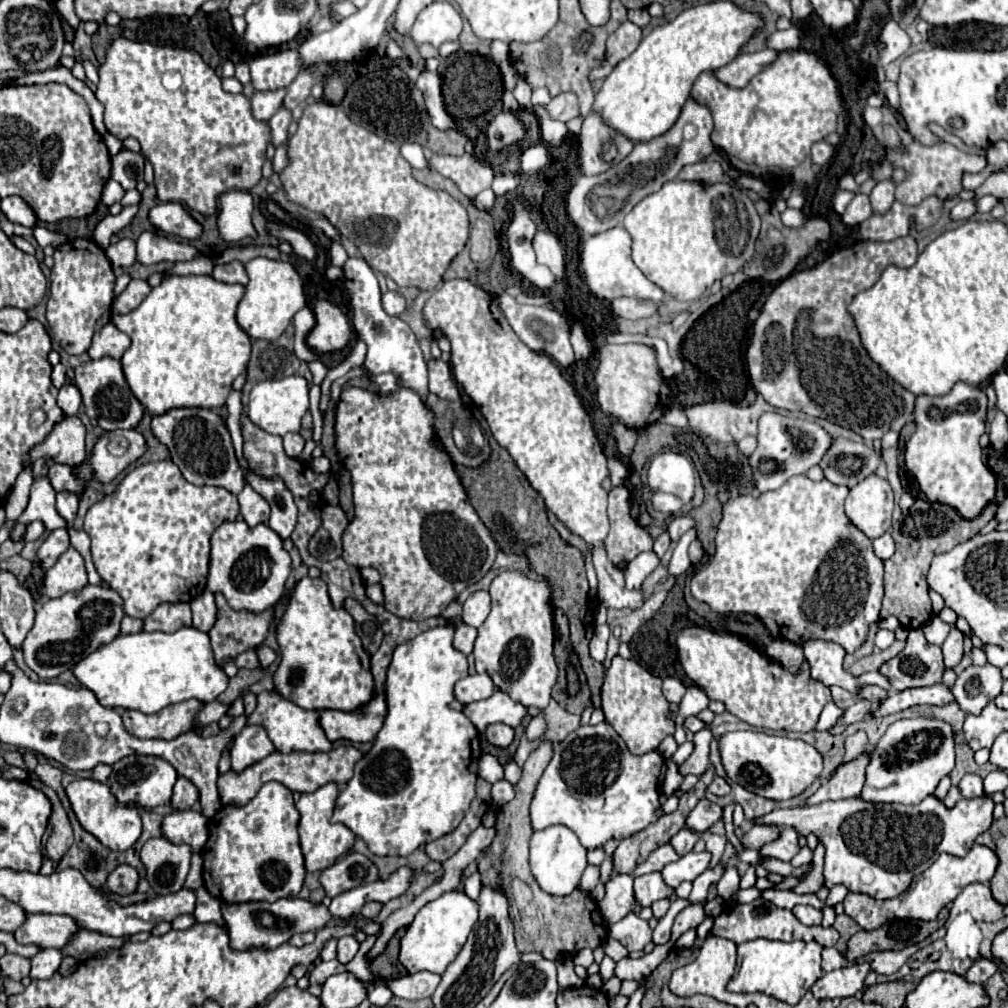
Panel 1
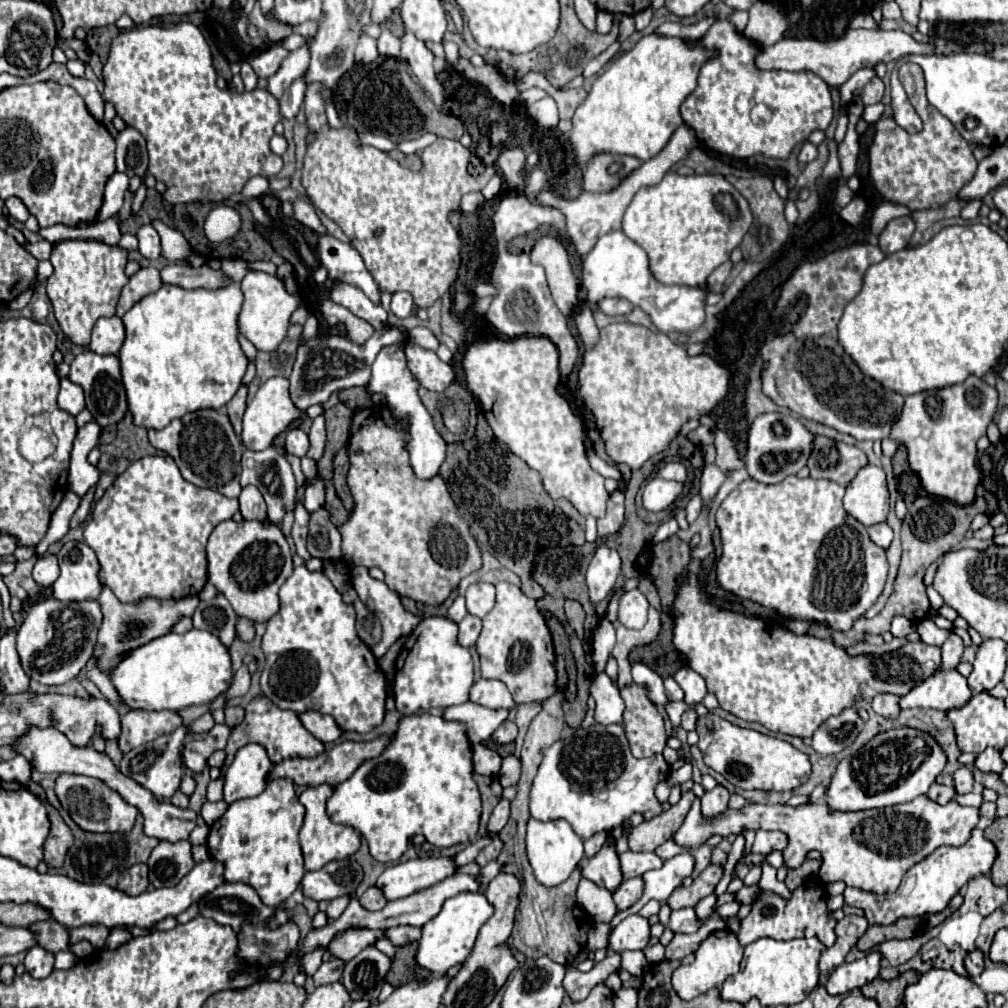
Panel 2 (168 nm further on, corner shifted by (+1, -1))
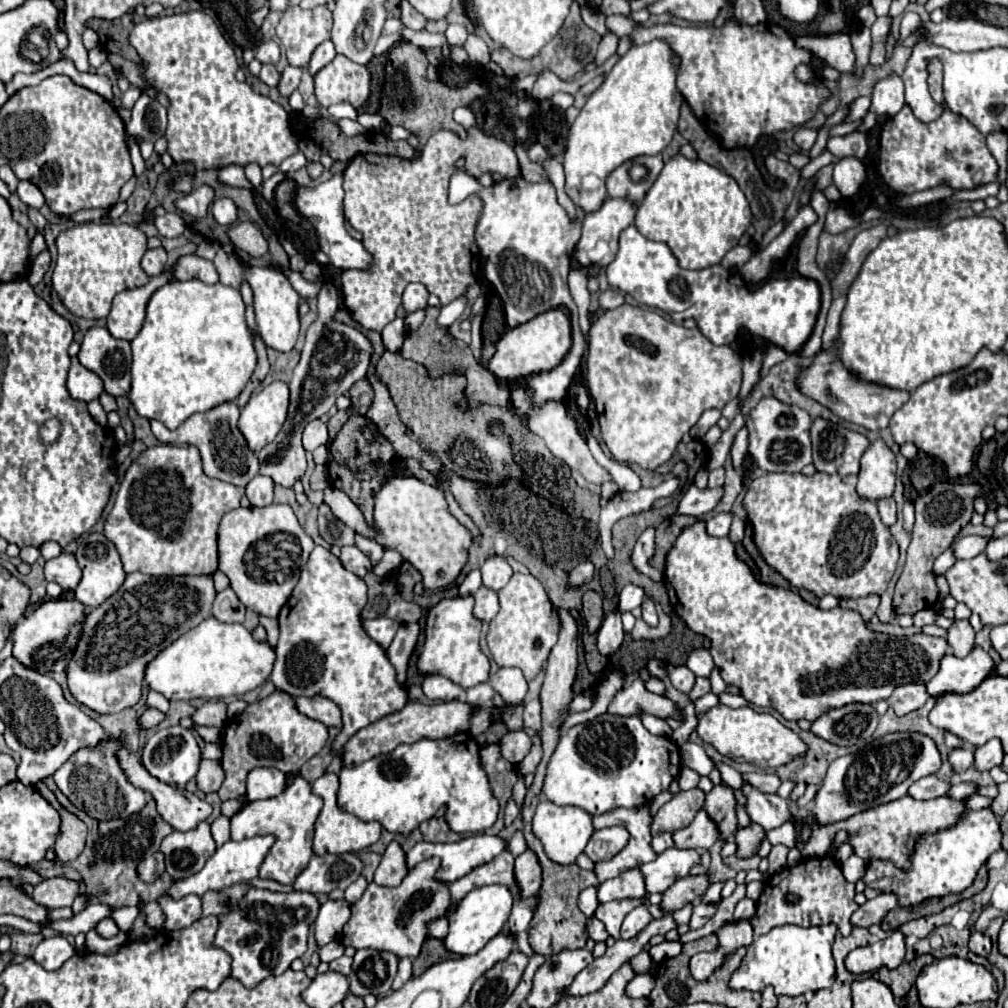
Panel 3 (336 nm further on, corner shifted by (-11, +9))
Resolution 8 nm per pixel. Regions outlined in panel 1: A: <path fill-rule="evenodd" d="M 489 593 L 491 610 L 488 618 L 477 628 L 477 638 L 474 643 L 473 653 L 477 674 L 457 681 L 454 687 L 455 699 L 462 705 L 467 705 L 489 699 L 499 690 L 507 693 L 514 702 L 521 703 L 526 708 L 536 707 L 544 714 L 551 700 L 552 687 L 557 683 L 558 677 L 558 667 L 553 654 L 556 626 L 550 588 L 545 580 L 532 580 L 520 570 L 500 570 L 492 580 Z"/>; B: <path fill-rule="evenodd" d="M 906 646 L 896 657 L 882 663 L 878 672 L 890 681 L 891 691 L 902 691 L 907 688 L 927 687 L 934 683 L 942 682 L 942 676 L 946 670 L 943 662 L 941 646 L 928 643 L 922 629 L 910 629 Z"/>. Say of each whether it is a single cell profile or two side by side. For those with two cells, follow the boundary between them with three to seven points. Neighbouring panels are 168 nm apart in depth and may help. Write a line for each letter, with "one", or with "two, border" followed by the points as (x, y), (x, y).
A: two, border (477, 673), (485, 672), (497, 689)
B: one

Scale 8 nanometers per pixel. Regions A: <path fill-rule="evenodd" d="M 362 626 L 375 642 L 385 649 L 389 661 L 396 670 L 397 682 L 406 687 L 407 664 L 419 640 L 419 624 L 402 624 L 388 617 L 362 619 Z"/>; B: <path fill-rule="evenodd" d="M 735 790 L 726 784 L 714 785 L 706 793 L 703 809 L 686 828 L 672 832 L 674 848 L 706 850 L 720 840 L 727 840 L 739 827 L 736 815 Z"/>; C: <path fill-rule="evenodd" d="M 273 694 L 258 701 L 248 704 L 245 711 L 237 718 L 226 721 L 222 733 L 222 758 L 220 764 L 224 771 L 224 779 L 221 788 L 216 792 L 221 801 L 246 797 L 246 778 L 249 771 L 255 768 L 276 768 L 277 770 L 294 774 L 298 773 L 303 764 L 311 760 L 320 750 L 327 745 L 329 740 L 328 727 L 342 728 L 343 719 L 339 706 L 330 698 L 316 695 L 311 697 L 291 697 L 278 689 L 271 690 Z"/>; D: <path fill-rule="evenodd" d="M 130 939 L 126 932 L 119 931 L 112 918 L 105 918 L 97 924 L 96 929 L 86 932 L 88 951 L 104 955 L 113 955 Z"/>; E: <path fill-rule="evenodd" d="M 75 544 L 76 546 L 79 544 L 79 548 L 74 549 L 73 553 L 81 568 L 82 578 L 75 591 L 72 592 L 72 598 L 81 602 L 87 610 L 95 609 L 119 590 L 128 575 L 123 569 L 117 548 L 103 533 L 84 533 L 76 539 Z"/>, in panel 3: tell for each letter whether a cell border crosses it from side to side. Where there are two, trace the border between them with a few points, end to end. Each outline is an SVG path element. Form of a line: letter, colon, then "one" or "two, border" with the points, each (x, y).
A: two, border (402, 624), (394, 633), (393, 639), (386, 651)
B: two, border (704, 808), (704, 811), (716, 826), (719, 838)
C: two, border (293, 697), (294, 705), (302, 713), (328, 726)
D: two, border (96, 929), (98, 935), (106, 938), (119, 932)
E: one

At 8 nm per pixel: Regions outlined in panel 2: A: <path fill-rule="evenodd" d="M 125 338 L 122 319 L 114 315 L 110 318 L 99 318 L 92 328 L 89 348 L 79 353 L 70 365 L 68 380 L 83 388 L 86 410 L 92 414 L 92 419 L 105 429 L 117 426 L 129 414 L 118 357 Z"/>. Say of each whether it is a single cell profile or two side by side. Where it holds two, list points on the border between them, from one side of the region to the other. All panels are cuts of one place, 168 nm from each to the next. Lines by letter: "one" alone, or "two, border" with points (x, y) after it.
A: two, border (87, 349), (100, 354), (114, 354), (117, 356)

